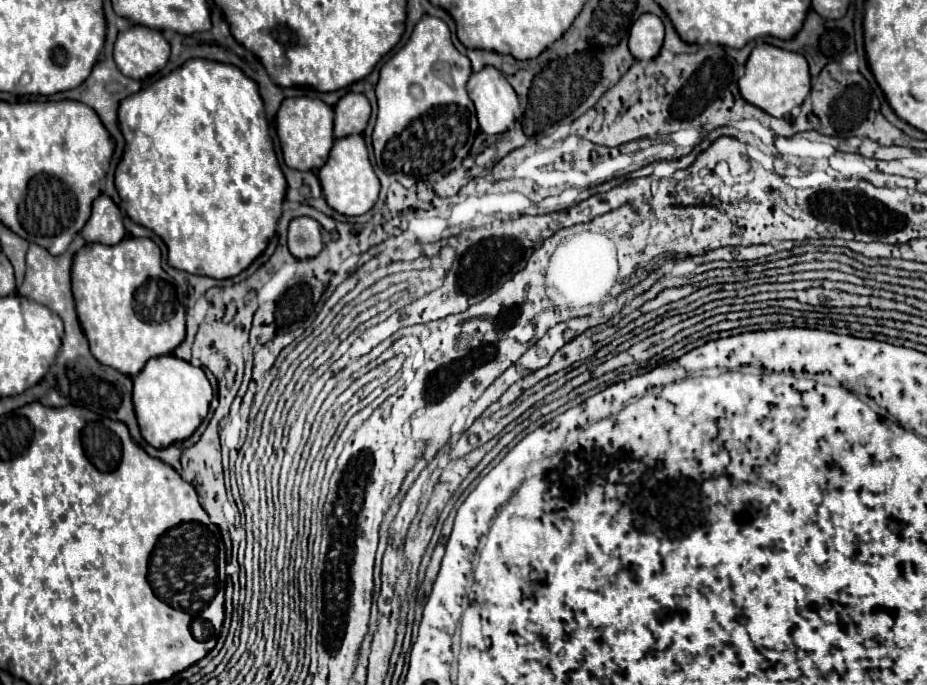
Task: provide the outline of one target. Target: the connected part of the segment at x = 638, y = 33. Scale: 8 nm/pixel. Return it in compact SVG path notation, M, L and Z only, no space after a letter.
M644 13L634 21L628 45L636 59L644 61L654 59L662 49L662 41L664 41L664 23L660 21L658 15Z

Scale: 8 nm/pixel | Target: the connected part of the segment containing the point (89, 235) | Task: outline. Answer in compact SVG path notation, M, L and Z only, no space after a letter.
M100 195L92 205L92 215L80 233L88 243L116 245L124 239L124 223L120 209L108 195Z

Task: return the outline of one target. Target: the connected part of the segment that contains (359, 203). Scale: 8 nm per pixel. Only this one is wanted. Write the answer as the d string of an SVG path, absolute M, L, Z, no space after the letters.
M350 135L344 139L336 139L326 165L318 171L318 179L322 185L322 195L326 197L328 205L340 215L348 215L348 217L364 215L378 201L380 181L372 169L368 149L366 149L362 135Z

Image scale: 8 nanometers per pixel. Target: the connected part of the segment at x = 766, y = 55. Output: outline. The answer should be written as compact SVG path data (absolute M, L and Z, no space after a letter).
M766 43L756 45L746 61L746 71L740 77L738 87L748 103L764 109L774 117L786 117L794 107L802 105L810 93L808 61L800 53L784 51Z

